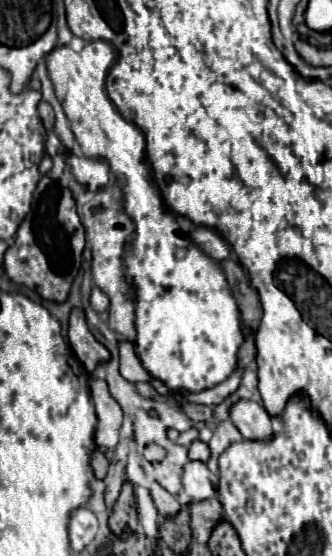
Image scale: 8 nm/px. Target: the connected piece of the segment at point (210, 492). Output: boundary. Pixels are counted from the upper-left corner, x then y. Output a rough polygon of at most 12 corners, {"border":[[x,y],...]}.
{"border":[[187,462],[183,488],[195,502],[217,496],[219,478],[203,462]]}

